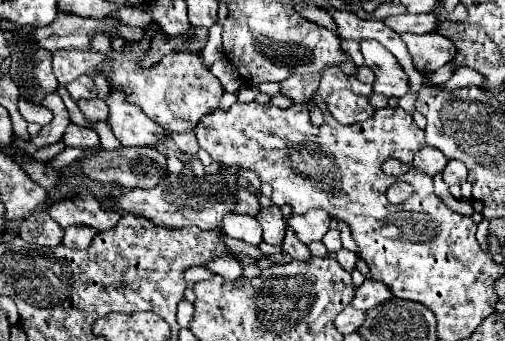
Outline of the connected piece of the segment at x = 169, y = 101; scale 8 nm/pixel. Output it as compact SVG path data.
M152 23L148 29L150 29L150 33L144 31L144 37L138 43L132 43L124 51L110 51L108 55L98 53L94 49L76 51L76 53L54 53L54 61L52 61L54 75L60 85L68 85L70 81L74 81L80 75L94 77L96 73L102 73L108 81L108 87L122 89L128 103L138 105L150 119L160 123L166 131L170 131L170 133L172 131L178 131L178 133L190 131L190 129L194 129L196 123L200 123L202 117L206 117L218 109L218 101L220 101L224 89L222 89L218 77L212 75L210 69L202 65L202 59L196 57L194 53L176 51L174 53L176 59L162 57L162 61L158 65L144 69L140 65L140 61L146 55L146 51L150 49L152 35L156 35L156 33L164 35L164 31L158 23Z

